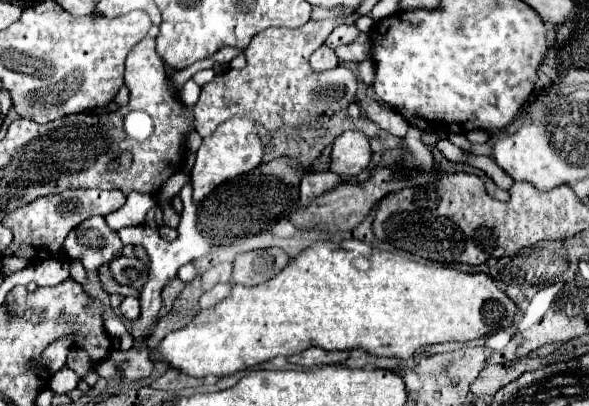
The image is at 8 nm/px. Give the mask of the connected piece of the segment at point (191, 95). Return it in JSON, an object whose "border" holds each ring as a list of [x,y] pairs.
{"border":[[[188,80],[184,84],[184,88],[180,90],[180,96],[182,96],[182,102],[186,106],[194,106],[198,102],[198,96],[200,96],[200,86],[194,80]]]}

